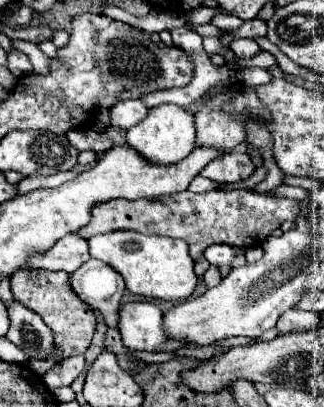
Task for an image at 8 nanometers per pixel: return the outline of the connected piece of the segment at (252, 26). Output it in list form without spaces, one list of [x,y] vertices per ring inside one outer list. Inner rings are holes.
[[[255,17],[251,21],[245,21],[243,27],[235,29],[231,37],[221,37],[221,41],[223,41],[223,45],[229,45],[237,37],[251,37],[253,39],[253,37],[263,37],[265,33],[267,33],[267,23],[263,19],[259,19],[259,17]]]

